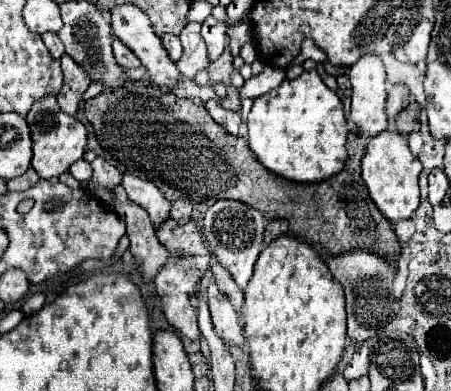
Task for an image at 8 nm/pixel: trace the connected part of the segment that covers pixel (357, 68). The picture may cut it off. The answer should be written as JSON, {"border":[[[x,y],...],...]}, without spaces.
{"border":[[[366,55],[358,63],[354,63],[348,69],[348,77],[352,83],[352,111],[350,111],[350,123],[352,129],[356,129],[358,137],[362,141],[378,135],[388,127],[388,117],[384,113],[384,101],[386,101],[386,73],[384,65],[376,55]]]}

